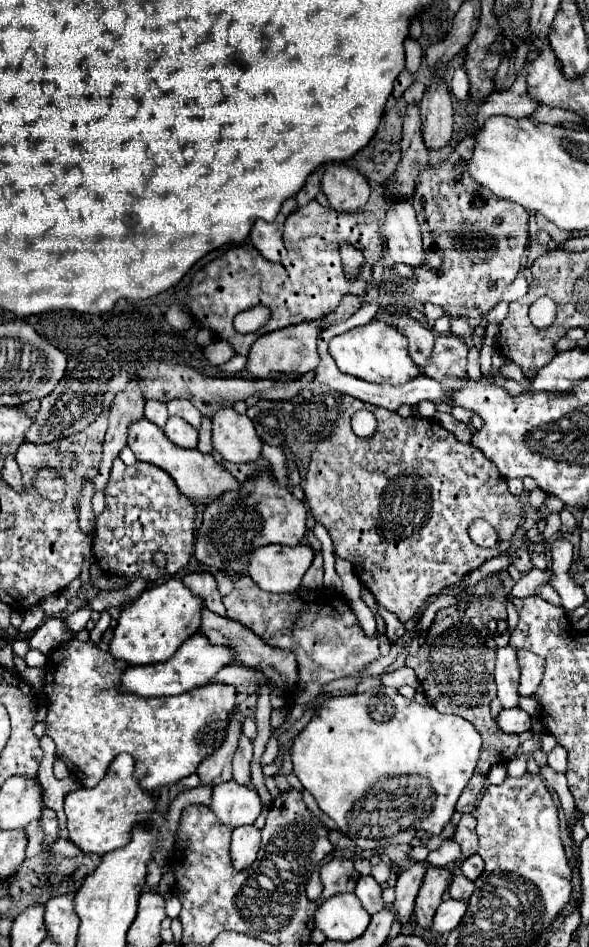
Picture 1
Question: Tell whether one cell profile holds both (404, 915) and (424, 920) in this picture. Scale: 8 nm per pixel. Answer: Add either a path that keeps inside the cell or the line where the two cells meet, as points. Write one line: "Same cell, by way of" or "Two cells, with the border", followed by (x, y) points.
Two cells, with the border (413, 920), (414, 905), (427, 871), (426, 866)

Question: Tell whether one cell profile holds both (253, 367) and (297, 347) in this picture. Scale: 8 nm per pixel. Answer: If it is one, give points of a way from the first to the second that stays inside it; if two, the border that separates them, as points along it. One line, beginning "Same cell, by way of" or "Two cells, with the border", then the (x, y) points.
Same cell, by way of (272, 359)

